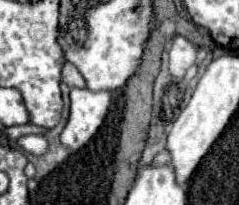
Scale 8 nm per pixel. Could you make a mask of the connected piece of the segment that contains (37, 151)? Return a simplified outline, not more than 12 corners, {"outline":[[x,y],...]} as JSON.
{"outline":[[21,136],[17,140],[29,154],[41,156],[47,152],[43,136]]}

